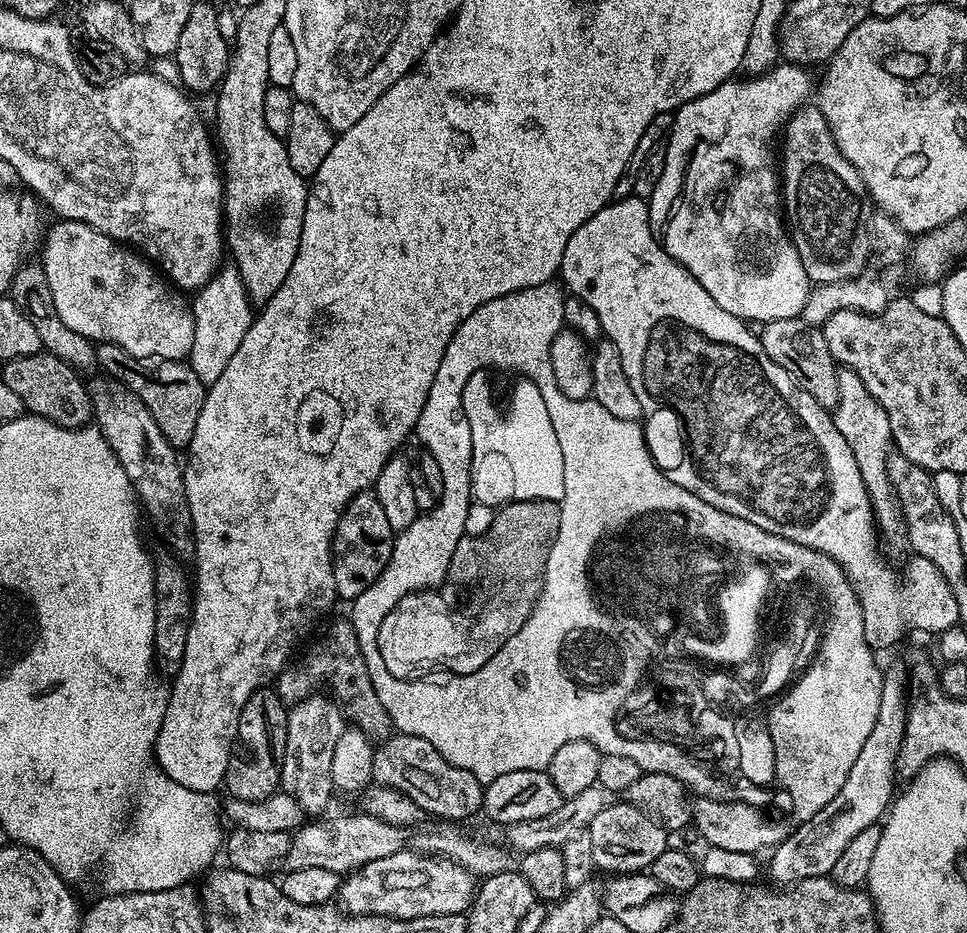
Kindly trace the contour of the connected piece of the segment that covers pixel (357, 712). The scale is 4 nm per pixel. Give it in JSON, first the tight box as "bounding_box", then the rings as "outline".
{"bounding_box":[274,619,393,742],"outline":[[[351,619],[336,620],[301,660],[293,659],[280,671],[274,681],[274,691],[279,694],[281,700],[295,702],[305,700],[309,694],[323,689],[320,687],[328,683],[327,691],[340,705],[345,717],[373,741],[383,742],[393,735],[392,719],[390,714],[386,714],[386,706],[378,702],[378,694],[372,685],[370,660],[364,656],[367,656],[365,649],[360,646],[360,639]]]}

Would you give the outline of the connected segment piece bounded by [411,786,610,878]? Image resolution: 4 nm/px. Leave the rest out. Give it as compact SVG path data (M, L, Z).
M597 786L582 790L582 794L561 799L558 810L546 814L543 818L534 818L526 822L507 825L508 848L504 844L495 844L492 840L483 840L480 836L467 836L459 832L459 827L448 826L445 832L416 832L412 836L411 847L421 854L427 854L445 860L452 860L455 864L461 864L467 872L477 878L493 876L509 871L517 863L521 856L530 854L530 850L542 850L543 848L560 848L570 839L580 833L587 833L590 822L594 822L597 814L610 803L609 793Z

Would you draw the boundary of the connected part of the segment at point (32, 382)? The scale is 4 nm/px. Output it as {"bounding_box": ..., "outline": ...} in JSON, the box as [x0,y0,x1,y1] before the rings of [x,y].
{"bounding_box":[2,351,93,428],"outline":[[[38,351],[32,356],[23,356],[7,361],[3,365],[2,379],[18,398],[22,398],[25,409],[33,417],[48,420],[51,424],[57,424],[63,428],[83,428],[93,419],[92,398],[88,394],[88,384],[80,381],[81,373],[77,369],[71,368],[66,362],[62,362],[57,356],[52,356],[49,352]]]}

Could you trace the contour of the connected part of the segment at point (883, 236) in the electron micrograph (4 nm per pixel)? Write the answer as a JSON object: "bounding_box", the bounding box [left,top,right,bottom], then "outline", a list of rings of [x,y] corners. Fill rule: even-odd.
{"bounding_box":[802,210,910,326],"outline":[[[876,210],[871,213],[868,221],[870,233],[870,252],[873,257],[880,256],[889,268],[880,268],[877,272],[865,270],[852,280],[843,280],[837,284],[822,284],[813,287],[808,294],[808,301],[802,313],[802,319],[808,324],[822,326],[827,322],[830,314],[838,314],[838,310],[854,310],[856,312],[880,312],[897,295],[900,288],[900,279],[904,272],[900,267],[905,267],[906,257],[910,252],[910,236],[892,217],[885,212]]]}

